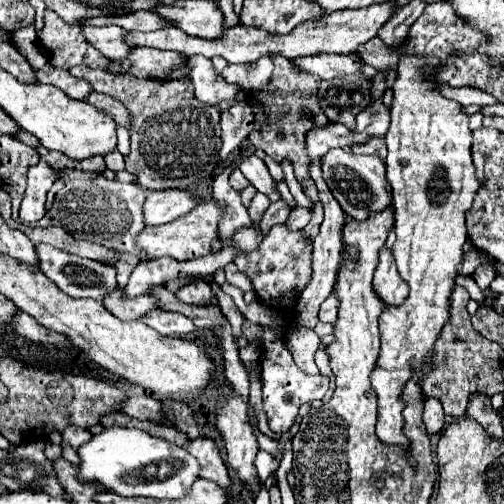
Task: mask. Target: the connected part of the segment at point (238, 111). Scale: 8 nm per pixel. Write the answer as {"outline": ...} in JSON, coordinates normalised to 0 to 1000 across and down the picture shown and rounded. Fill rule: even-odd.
{"outline":[[[490,194],[458,210],[450,222],[442,222],[435,246],[438,246],[438,278],[442,278],[442,290],[435,298],[435,317],[450,317],[454,306],[470,298],[478,282],[494,270],[494,262],[506,254],[502,222],[490,206]]]}

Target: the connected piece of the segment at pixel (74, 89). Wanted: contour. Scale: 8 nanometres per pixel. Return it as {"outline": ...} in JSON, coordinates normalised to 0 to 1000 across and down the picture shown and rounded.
{"outline":[[[89,131],[85,139],[73,139],[73,155],[85,167],[101,167],[113,171],[117,179],[125,179],[133,190],[149,194],[149,198],[169,198],[177,190],[177,183],[185,179],[181,167],[173,167],[173,159],[157,159],[149,151],[141,151],[129,139],[113,139],[105,131]]]}

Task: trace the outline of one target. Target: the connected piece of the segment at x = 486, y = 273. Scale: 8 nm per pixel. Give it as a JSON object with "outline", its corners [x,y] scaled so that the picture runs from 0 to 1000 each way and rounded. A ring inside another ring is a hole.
{"outline":[[[952,526],[940,540],[938,552],[946,565],[958,575],[968,571],[984,548],[984,538],[976,526]]]}

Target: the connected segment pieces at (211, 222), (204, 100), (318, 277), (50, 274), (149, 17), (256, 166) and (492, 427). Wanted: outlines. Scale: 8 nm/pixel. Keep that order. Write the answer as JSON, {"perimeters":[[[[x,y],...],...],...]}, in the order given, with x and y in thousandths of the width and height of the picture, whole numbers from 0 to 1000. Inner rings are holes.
{"perimeters":[[[[427,397],[399,401],[391,413],[383,413],[371,429],[351,433],[343,440],[319,444],[319,448],[292,448],[276,472],[272,484],[300,508],[300,512],[319,512],[319,508],[339,508],[347,516],[379,516],[395,512],[419,500],[423,476],[435,472],[435,437],[442,433],[442,409]]],[[[379,111],[371,115],[379,131],[379,159],[387,171],[387,194],[399,206],[419,206],[435,214],[442,198],[466,198],[470,171],[454,167],[442,151],[423,139],[423,123],[407,111]]],[[[617,317],[617,353],[625,357],[629,377],[633,377],[633,393],[637,393],[641,413],[645,413],[645,437],[641,437],[637,456],[633,456],[625,480],[621,480],[621,548],[617,548],[617,563],[609,563],[609,571],[597,579],[585,615],[589,615],[591,645],[623,653],[625,643],[629,643],[629,619],[633,619],[637,599],[657,583],[661,563],[669,556],[669,532],[673,532],[673,508],[677,508],[677,448],[685,440],[685,421],[677,417],[673,401],[665,397],[665,389],[649,373],[645,357],[637,353],[637,317]]],[[[73,484],[73,500],[77,500],[77,520],[81,520],[85,544],[101,560],[109,560],[117,567],[117,575],[125,575],[129,583],[137,583],[145,591],[204,595],[204,587],[212,579],[220,579],[220,571],[232,571],[232,556],[228,556],[232,540],[216,524],[200,524],[192,516],[145,508],[145,504],[133,504],[125,496],[113,496],[113,492],[97,488],[97,484]]],[[[264,24],[264,28],[248,28],[248,32],[196,32],[196,36],[181,36],[169,40],[165,48],[185,48],[185,52],[216,52],[216,48],[232,48],[248,60],[276,60],[276,63],[300,63],[300,60],[315,60],[315,56],[335,56],[339,48],[323,44],[319,32],[304,32],[304,24]]],[[[494,310],[490,317],[478,321],[474,333],[478,333],[478,341],[486,345],[486,353],[490,353],[514,381],[522,381],[522,385],[534,389],[538,401],[546,401],[546,397],[554,393],[554,381],[550,381],[550,373],[546,373],[546,361],[542,361],[542,353],[534,349],[534,337],[530,337],[530,329],[526,329],[522,317],[514,317],[510,310]]],[[[938,782],[927,806],[927,829],[938,829],[958,845],[962,857],[982,865],[982,873],[998,873],[998,841],[990,821],[974,810],[974,798],[958,782]]]]}

